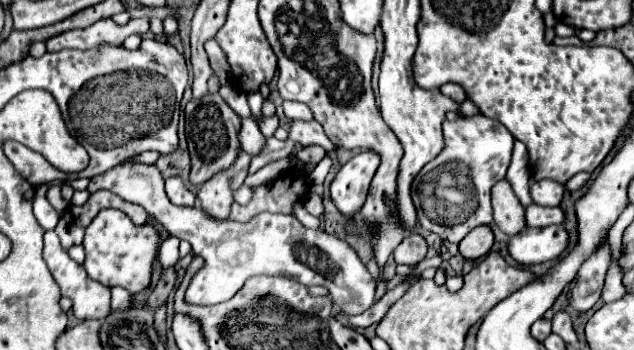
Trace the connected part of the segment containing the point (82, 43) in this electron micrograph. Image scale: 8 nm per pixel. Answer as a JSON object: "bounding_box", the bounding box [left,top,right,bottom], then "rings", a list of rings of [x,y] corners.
{"bounding_box":[46,18,149,52],"rings":[[[137,18],[126,25],[118,25],[116,22],[96,22],[82,32],[68,30],[60,36],[52,36],[46,40],[48,52],[64,50],[64,48],[76,48],[76,50],[88,50],[88,48],[100,48],[100,44],[112,44],[122,46],[122,42],[132,34],[146,34],[149,31],[149,18]]]}

